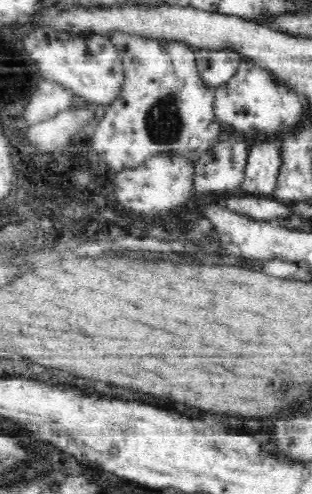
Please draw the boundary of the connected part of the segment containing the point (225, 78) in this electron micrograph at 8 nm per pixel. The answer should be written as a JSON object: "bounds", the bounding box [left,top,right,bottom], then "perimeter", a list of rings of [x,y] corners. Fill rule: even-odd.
{"bounds":[194,51,243,91],"perimeter":[[[195,51],[194,55],[200,79],[213,91],[230,82],[243,60],[233,51]]]}

